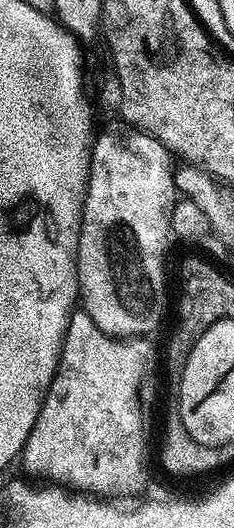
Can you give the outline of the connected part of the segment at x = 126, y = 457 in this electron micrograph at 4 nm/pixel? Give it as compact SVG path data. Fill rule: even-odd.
M72 312L65 330L63 352L59 355L55 377L21 453L21 465L28 472L28 477L40 476L43 479L40 481L66 486L76 493L90 494L95 498L131 496L142 490L143 455L147 452L147 440L143 437L139 387L143 384L143 371L147 368L147 355L151 352L147 342L143 338L110 336L99 329L97 322L93 322L87 312Z

